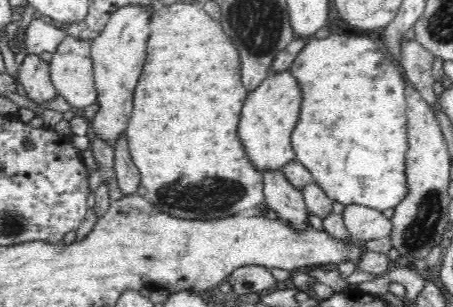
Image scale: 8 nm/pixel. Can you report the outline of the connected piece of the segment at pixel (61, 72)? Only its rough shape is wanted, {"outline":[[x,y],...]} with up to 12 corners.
{"outline":[[67,35],[49,64],[78,113],[97,102],[91,41]]}

